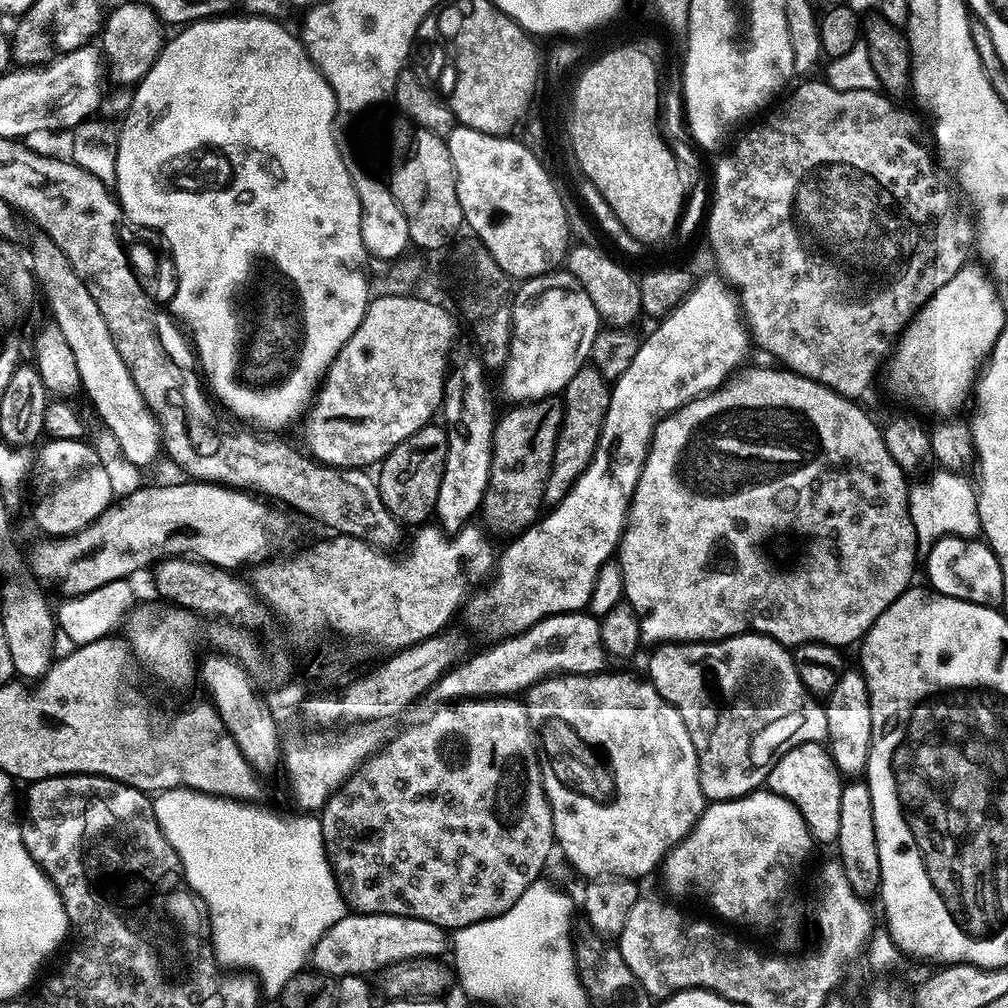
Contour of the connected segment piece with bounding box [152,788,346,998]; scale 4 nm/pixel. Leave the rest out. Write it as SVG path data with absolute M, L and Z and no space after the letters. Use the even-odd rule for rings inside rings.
M171 788L165 792L155 793L152 800L152 809L156 815L158 826L162 834L166 834L166 842L174 846L178 858L184 867L184 879L187 887L196 891L195 895L204 903L208 923L212 926L212 949L216 952L216 959L221 965L231 966L236 970L251 970L265 997L279 997L286 982L294 978L297 972L305 967L312 953L312 948L322 938L324 932L346 915L346 903L343 893L340 892L340 884L332 873L332 863L324 849L322 838L322 826L319 819L312 814L296 814L287 820L276 812L267 812L264 808L256 808L255 803L241 802L239 800L227 800L225 796L208 796L204 792L195 792L189 788Z

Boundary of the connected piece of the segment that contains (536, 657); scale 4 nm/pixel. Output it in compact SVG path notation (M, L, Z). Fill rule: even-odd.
M547 616L524 632L504 638L501 644L496 644L477 656L469 655L432 687L431 699L440 700L436 702L461 702L481 698L512 698L532 685L554 676L590 676L599 673L605 667L604 660L606 661L605 650L600 645L599 631L579 632L572 628L569 632L564 632L564 622L564 616Z

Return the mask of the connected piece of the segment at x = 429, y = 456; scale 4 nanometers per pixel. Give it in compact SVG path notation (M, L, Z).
M430 422L422 430L410 434L410 438L398 442L398 446L394 446L394 450L390 450L390 454L385 456L379 465L380 497L386 510L390 510L390 514L399 520L401 525L420 526L427 521L424 520L427 516L433 515L447 449L447 431L443 427L439 428L436 422Z

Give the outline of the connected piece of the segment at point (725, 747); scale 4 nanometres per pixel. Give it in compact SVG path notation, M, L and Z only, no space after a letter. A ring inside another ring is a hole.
M751 631L725 640L665 642L655 645L651 651L647 679L665 702L673 704L678 714L682 714L682 722L686 722L686 730L690 730L705 801L737 800L739 796L757 791L767 781L778 758L788 756L794 746L827 741L824 704L809 692L798 676L793 653L777 640Z

